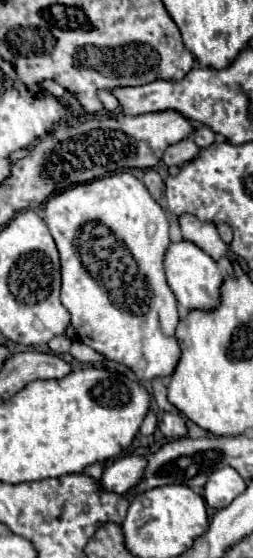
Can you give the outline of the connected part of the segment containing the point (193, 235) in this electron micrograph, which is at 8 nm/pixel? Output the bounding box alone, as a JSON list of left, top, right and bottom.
[180,215,228,261]

